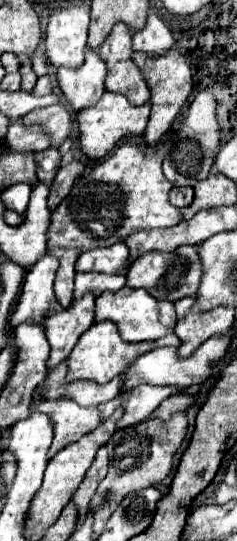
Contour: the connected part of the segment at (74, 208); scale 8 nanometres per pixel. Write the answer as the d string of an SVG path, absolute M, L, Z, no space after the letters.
M121 143L115 153L95 165L95 171L91 171L91 175L79 179L67 199L63 199L61 205L53 211L47 231L47 253L59 257L55 295L63 307L71 305L75 261L81 253L125 241L127 235L143 229L173 227L181 221L179 209L169 203L169 191L173 185L161 171L167 147L169 143L155 147Z

